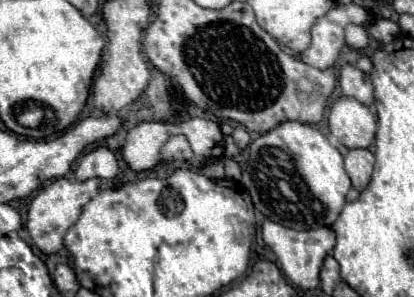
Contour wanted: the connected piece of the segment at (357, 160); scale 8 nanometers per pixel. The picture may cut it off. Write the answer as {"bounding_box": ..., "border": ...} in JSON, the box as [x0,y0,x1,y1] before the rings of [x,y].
{"bounding_box":[344,149,376,191],"border":[[[352,149],[344,157],[346,173],[350,175],[352,187],[356,191],[364,191],[364,187],[368,187],[374,163],[376,163],[376,159],[374,159],[374,155],[368,149]]]}

